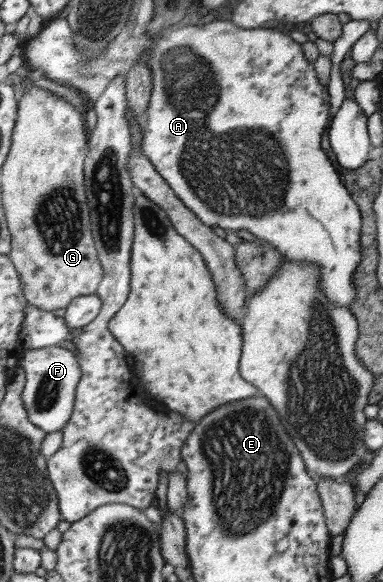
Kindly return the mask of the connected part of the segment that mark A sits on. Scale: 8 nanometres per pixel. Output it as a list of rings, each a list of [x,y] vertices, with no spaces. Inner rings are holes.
[[[61,16],[52,20],[52,22],[43,23],[43,26],[36,34],[26,40],[24,46],[21,47],[23,58],[28,62],[31,70],[40,67],[44,70],[44,76],[52,81],[62,84],[74,84],[80,79],[96,78],[103,76],[109,81],[116,80],[116,76],[127,74],[144,56],[144,52],[150,52],[148,57],[148,66],[152,70],[152,82],[154,82],[154,90],[150,99],[150,104],[143,120],[145,136],[142,139],[141,147],[146,156],[152,161],[152,165],[157,172],[166,180],[166,183],[175,191],[175,194],[188,206],[192,212],[200,217],[200,220],[207,226],[216,225],[222,229],[231,232],[245,229],[258,239],[276,245],[276,248],[285,257],[292,262],[316,262],[320,269],[320,284],[326,292],[326,297],[331,304],[338,307],[345,307],[351,310],[355,304],[357,297],[356,285],[354,285],[354,276],[356,270],[362,262],[362,240],[363,240],[363,215],[359,205],[351,198],[346,186],[340,179],[341,170],[335,164],[332,154],[324,151],[322,148],[322,136],[324,130],[331,128],[333,122],[332,100],[330,98],[330,90],[324,84],[319,84],[318,72],[315,63],[310,62],[303,51],[303,44],[299,44],[296,40],[292,40],[288,34],[280,32],[276,29],[255,28],[254,30],[244,30],[240,28],[234,21],[228,19],[228,22],[212,22],[212,24],[200,24],[192,26],[181,26],[179,29],[171,32],[164,32],[156,43],[150,41],[150,37],[146,33],[139,35],[125,36],[120,33],[106,49],[104,53],[98,53],[96,57],[90,57],[84,48],[76,42],[74,29],[70,26],[65,16]]]

